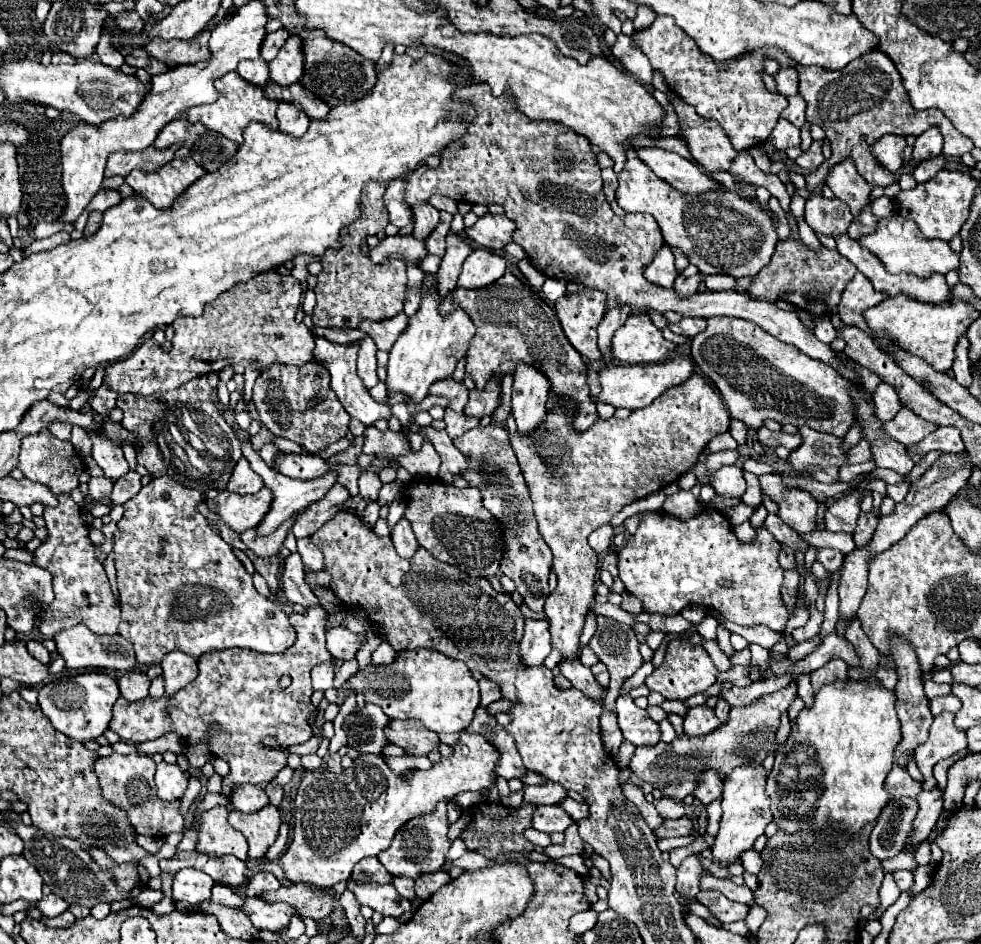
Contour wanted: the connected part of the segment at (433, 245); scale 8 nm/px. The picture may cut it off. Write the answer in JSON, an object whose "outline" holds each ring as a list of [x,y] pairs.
{"outline":[[[438,223],[438,225],[436,225],[436,229],[432,231],[432,235],[430,235],[428,241],[426,241],[428,253],[438,255],[438,257],[444,255],[444,239],[446,239],[448,231],[450,231],[450,225],[446,225],[446,223]]]}

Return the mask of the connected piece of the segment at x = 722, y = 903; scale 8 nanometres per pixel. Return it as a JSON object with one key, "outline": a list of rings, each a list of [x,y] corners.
{"outline":[[[700,891],[696,899],[708,907],[708,911],[720,921],[720,923],[732,923],[742,921],[748,915],[748,905],[730,901],[720,891]]]}

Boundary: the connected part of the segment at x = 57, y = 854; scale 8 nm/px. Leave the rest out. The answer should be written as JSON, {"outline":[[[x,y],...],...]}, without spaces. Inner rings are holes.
{"outline":[[[8,821],[20,839],[24,841],[22,855],[40,871],[44,883],[50,885],[52,893],[60,895],[68,903],[94,907],[98,903],[114,903],[122,899],[134,899],[148,887],[148,871],[140,863],[114,863],[104,851],[94,845],[84,845],[76,839],[48,835],[34,825]]]}

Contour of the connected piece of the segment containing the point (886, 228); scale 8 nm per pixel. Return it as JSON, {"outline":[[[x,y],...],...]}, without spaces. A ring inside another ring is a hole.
{"outline":[[[900,215],[880,219],[876,233],[872,233],[864,239],[858,239],[858,241],[866,249],[870,249],[874,255],[878,255],[882,259],[884,267],[892,273],[908,271],[908,273],[916,273],[916,275],[932,275],[932,273],[946,275],[948,271],[958,269],[958,265],[960,265],[960,253],[954,253],[946,241],[924,237],[912,219],[904,219]]]}

